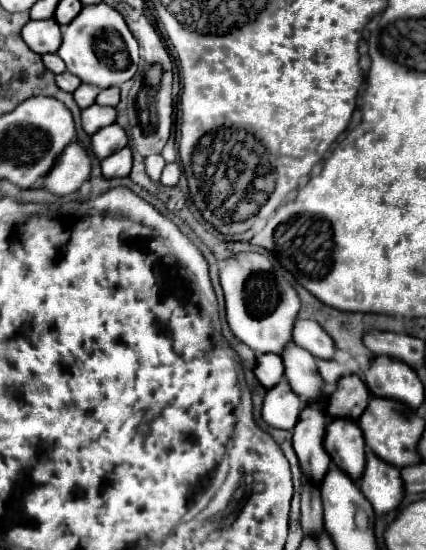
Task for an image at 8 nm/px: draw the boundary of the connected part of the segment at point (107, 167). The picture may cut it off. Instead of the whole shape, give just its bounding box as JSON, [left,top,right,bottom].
[102,147,132,179]

